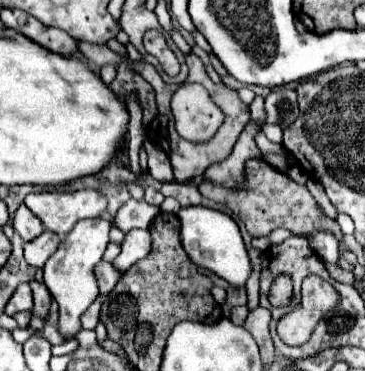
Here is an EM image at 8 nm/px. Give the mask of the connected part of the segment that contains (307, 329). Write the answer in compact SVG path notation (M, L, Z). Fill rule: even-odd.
M309 274L303 280L301 294L301 308L294 308L277 324L278 336L289 346L300 346L307 342L325 314L335 310L335 306L339 304L337 290L317 274Z

